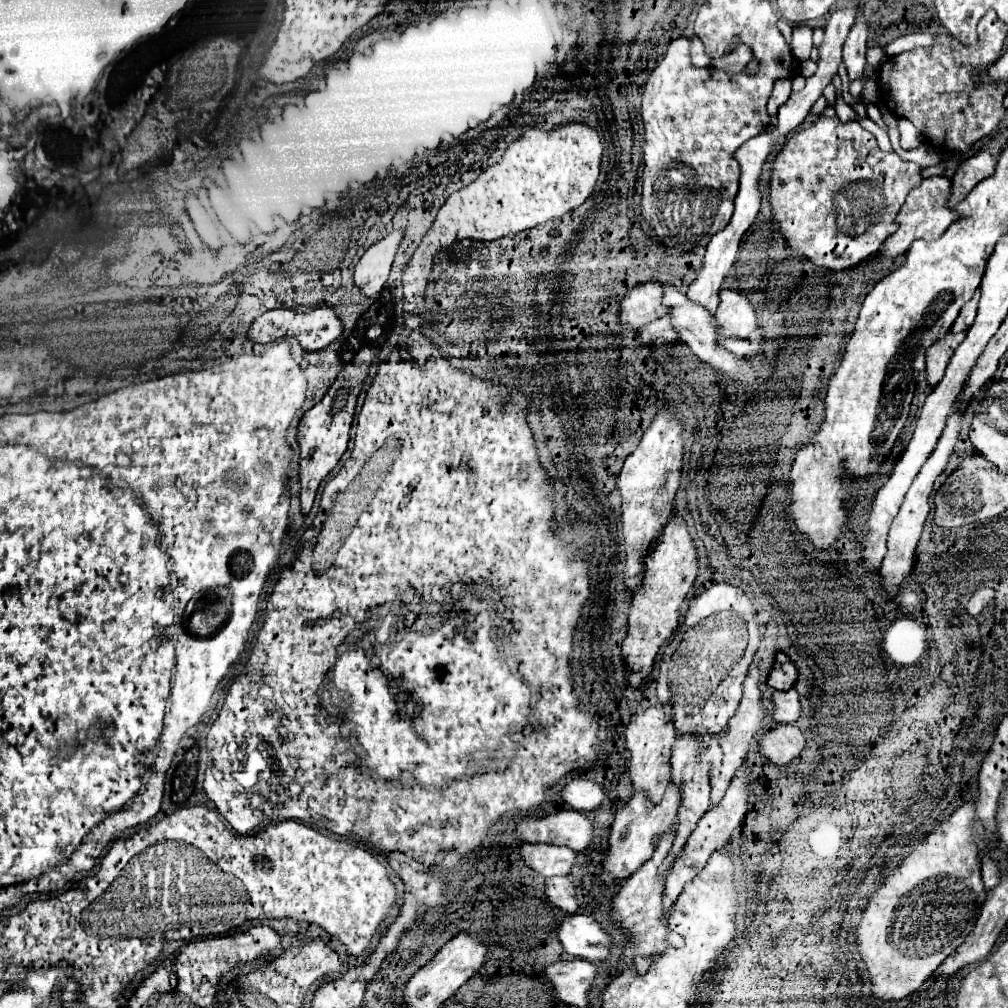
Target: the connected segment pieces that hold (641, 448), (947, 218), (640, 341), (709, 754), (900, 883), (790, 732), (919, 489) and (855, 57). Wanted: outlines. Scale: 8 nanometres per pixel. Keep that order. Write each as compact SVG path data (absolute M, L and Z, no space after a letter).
M662 408L650 428L644 432L636 450L624 460L616 488L622 498L622 538L626 546L624 586L632 592L642 582L644 558L660 538L664 524L672 514L672 502L682 480L682 420L670 408Z
M934 176L934 178L922 180L922 184L916 186L916 190L912 190L912 194L908 194L904 208L900 208L900 214L896 216L898 230L884 240L884 246L878 252L880 260L894 260L894 258L906 254L910 244L918 238L936 240L936 238L940 238L940 234L944 234L944 230L958 218L958 214L946 206L946 202L950 198L950 186L952 184L948 178Z
M668 316L642 326L638 330L638 334L636 334L636 344L638 346L652 346L652 348L656 348L658 342L662 342L662 344L676 342L676 332L672 330Z
M680 734L672 746L672 758L670 758L670 768L672 768L672 784L680 790L682 800L680 800L680 808L678 808L678 830L676 830L676 838L674 844L668 852L668 858L664 860L664 864L660 866L660 874L664 874L666 870L672 868L676 856L682 852L684 842L688 838L688 834L696 828L696 822L704 816L704 812L710 808L710 768L718 766L722 762L722 752L718 748L718 740L724 734L718 734L716 738L712 738L710 748L700 750L698 740L692 738L690 734Z
M974 804L960 806L934 826L874 892L874 900L870 900L856 928L858 952L868 970L874 998L902 1000L916 992L972 932L986 898L972 824Z
M774 724L760 740L760 754L776 766L792 762L804 750L804 736L792 724Z
M956 408L952 410L952 414L948 416L948 424L946 424L946 430L936 446L936 450L932 452L932 456L926 460L926 464L922 466L920 474L916 476L914 484L910 486L908 494L906 494L906 500L898 512L898 516L894 518L892 526L890 526L890 532L888 532L888 552L886 552L886 558L882 562L882 568L880 568L880 584L886 592L888 598L894 598L902 580L910 574L910 568L912 568L912 560L914 560L914 550L916 550L916 544L920 540L920 534L922 534L922 528L924 528L924 522L926 522L926 516L930 512L930 502L928 502L928 496L930 496L930 490L932 490L932 484L936 482L936 478L944 472L946 464L950 462L950 456L952 456L952 448L954 444L958 442L958 428L960 428L960 422L962 422L964 414L958 412Z
M860 16L856 20L856 24L850 30L850 36L844 44L844 52L842 52L842 62L848 70L848 78L856 80L862 76L864 64L866 64L866 40L868 40L868 26L866 20Z

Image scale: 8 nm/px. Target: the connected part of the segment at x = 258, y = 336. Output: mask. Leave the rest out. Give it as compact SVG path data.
M316 308L312 312L294 312L294 310L270 310L262 316L256 318L256 322L252 322L250 330L246 332L248 340L252 342L274 342L280 338L296 338L302 346L302 350L320 350L324 346L328 346L330 342L334 342L336 334L340 334L342 324L340 318L334 314L332 308Z

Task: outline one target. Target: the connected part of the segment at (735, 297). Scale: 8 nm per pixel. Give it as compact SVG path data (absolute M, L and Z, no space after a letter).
M722 288L720 290L720 306L716 310L716 326L726 336L746 338L746 334L754 332L756 326L756 312L752 310L746 296Z

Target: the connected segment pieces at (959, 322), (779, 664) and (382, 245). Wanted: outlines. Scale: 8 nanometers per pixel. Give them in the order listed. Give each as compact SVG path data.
M976 292L974 294L974 298L972 300L968 300L966 304L964 304L964 308L960 310L960 314L958 314L958 318L956 318L956 322L952 324L952 332L962 332L962 330L968 330L970 326L972 326L972 322L974 322L974 316L976 316L976 308L978 308L978 298L980 298L980 294Z
M778 652L766 684L774 690L790 690L794 686L794 682L796 682L796 666L792 666L792 662L788 662L786 654Z
M402 230L390 232L384 240L370 246L358 260L354 268L354 286L364 298L370 298L384 288L402 236Z

